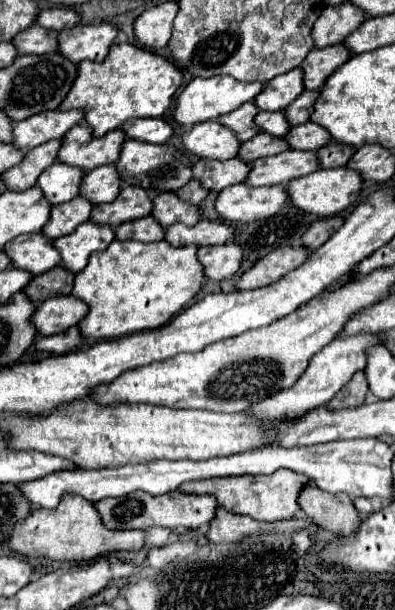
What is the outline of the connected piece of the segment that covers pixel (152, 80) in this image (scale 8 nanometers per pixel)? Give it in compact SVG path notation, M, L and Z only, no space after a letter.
M129 43L111 45L107 59L101 63L81 61L77 67L79 75L59 109L83 111L83 121L93 129L95 137L117 129L127 119L161 117L169 109L171 97L183 81L181 71L173 63Z

